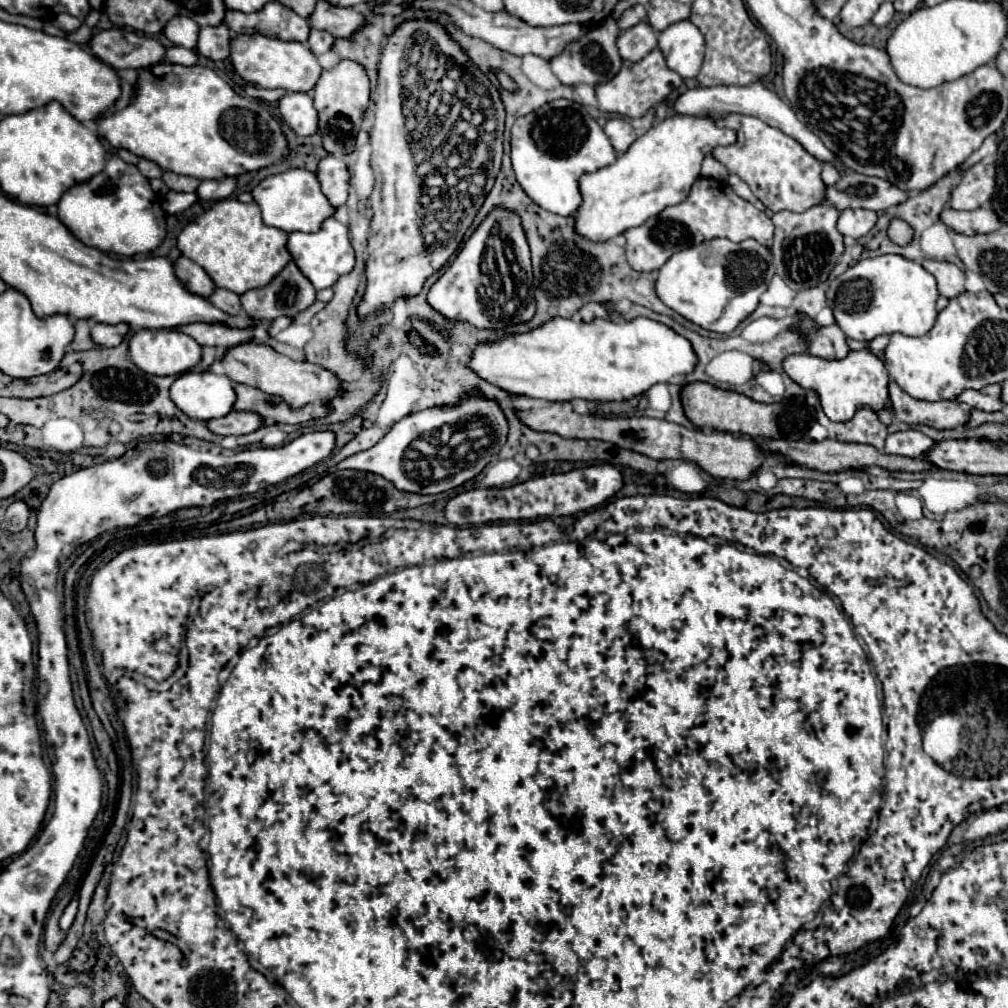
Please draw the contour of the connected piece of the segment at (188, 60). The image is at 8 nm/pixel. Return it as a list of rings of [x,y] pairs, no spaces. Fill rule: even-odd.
[[[171,47],[171,49],[167,49],[167,61],[169,63],[179,63],[179,65],[197,65],[199,63],[199,57],[191,49]]]

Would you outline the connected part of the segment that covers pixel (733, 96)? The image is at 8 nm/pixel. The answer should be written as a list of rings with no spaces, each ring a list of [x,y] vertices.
[[[755,81],[751,85],[717,85],[717,87],[695,87],[695,89],[687,89],[685,93],[681,93],[675,103],[673,103],[673,111],[681,113],[681,115],[707,115],[707,113],[743,113],[743,115],[753,115],[759,117],[761,121],[765,121],[771,127],[781,129],[785,135],[793,137],[795,141],[799,141],[803,145],[805,151],[809,151],[817,161],[821,163],[833,163],[837,167],[837,171],[841,175],[847,173],[847,169],[843,167],[843,163],[837,159],[837,155],[833,155],[833,151],[829,151],[829,147],[825,147],[825,143],[821,143],[821,139],[817,139],[817,135],[813,135],[813,131],[809,131],[795,115],[795,111],[769,87],[765,87],[761,81]]]

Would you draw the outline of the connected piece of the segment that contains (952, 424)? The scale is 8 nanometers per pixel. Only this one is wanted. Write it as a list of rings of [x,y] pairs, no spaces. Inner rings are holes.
[[[895,381],[889,385],[895,417],[907,425],[929,425],[935,429],[967,429],[971,409],[959,407],[955,401],[919,401],[907,395]]]

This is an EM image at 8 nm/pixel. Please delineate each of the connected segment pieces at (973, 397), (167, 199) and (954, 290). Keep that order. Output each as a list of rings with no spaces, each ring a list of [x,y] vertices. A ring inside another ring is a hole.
[[[989,385],[983,387],[981,391],[963,391],[957,401],[969,405],[971,409],[981,409],[981,411],[1001,411],[1003,409],[1003,401],[1001,401],[1001,387],[999,385]]]
[[[169,191],[163,197],[163,209],[169,215],[175,215],[175,213],[181,213],[187,207],[191,207],[195,201],[197,201],[197,193],[177,193],[177,191]]]
[[[925,259],[923,267],[937,279],[937,289],[939,295],[951,299],[957,297],[959,293],[965,291],[965,273],[947,261],[935,261],[935,259]]]

